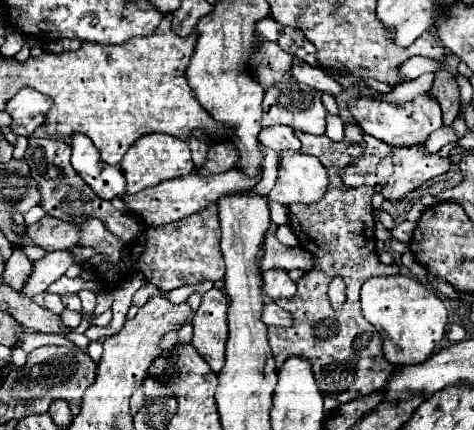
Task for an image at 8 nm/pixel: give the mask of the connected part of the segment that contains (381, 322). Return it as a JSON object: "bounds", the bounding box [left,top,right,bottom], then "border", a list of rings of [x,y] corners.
{"bounds":[360,275,446,365],"border":[[[404,275],[372,277],[360,289],[362,313],[382,335],[384,357],[392,365],[424,363],[446,333],[446,307],[432,289]]]}

